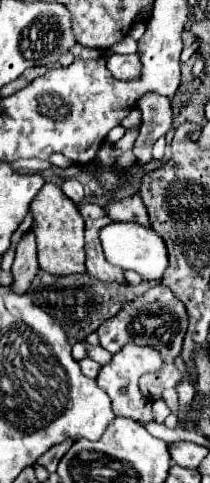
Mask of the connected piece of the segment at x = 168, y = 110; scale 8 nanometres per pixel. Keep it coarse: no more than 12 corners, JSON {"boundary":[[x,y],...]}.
{"boundary":[[146,94],[136,108],[142,124],[134,142],[140,164],[152,160],[152,144],[170,130],[170,98]]}

